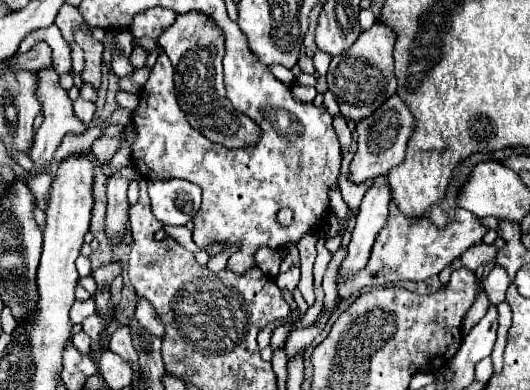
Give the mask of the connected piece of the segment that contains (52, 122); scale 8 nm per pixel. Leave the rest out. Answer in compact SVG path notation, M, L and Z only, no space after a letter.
M51 67L39 69L39 71L35 71L35 75L37 75L37 97L39 97L41 113L43 113L45 121L35 131L35 143L33 143L33 149L29 153L29 157L35 163L35 171L31 171L29 175L41 173L41 167L47 165L53 159L53 153L55 153L57 145L61 143L61 139L65 137L65 133L69 133L69 131L87 131L87 123L83 123L79 117L75 117L75 113L73 113L73 101L69 99L67 89L61 87L59 75Z

